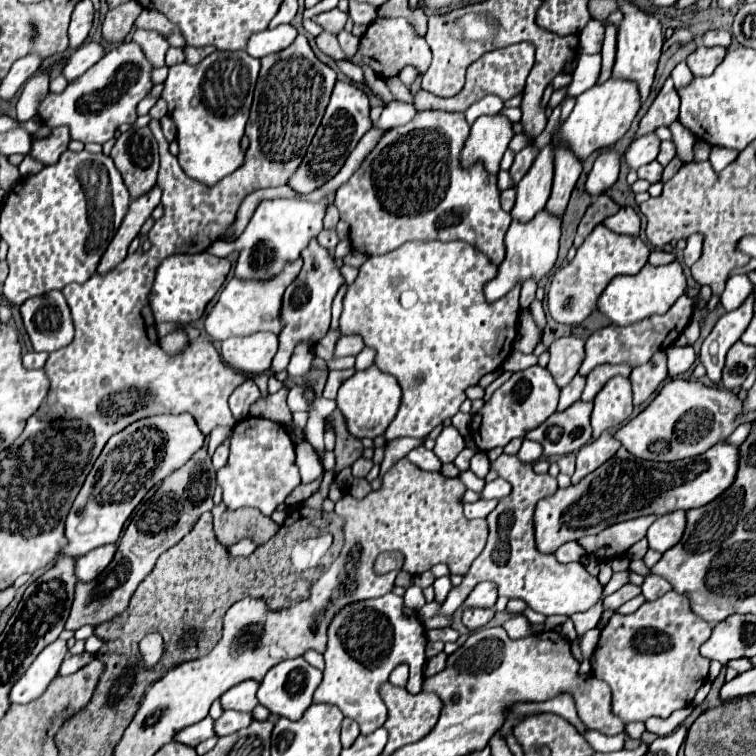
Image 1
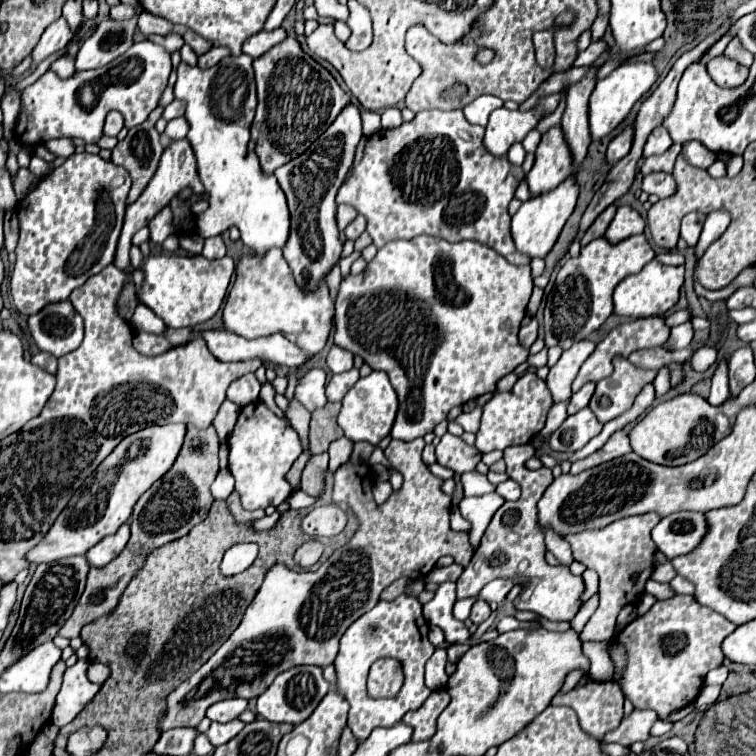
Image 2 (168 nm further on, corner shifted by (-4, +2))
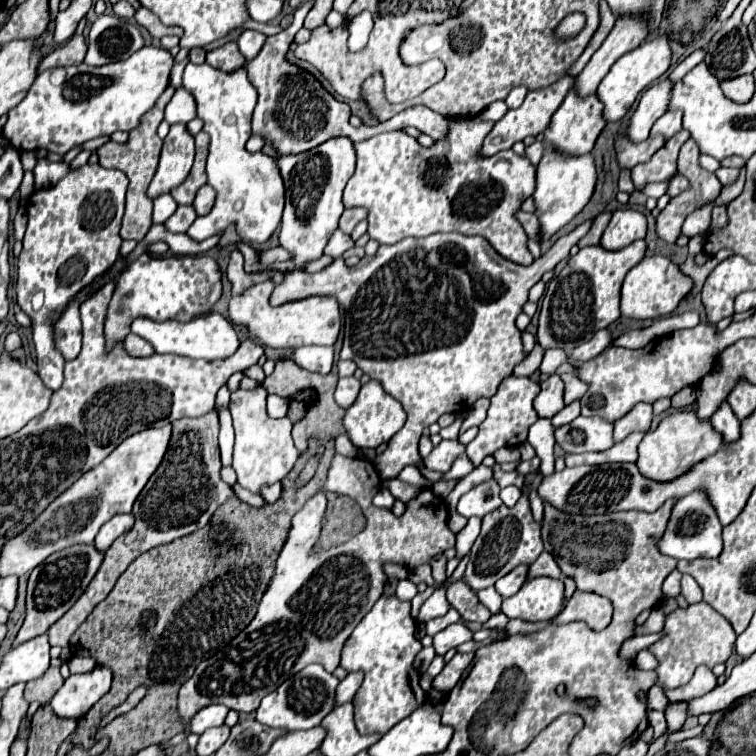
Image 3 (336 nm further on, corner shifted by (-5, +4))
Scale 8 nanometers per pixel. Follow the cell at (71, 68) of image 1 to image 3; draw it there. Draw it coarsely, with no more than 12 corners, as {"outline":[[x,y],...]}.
{"outline":[[101,15],[87,65],[127,59],[145,45],[135,21]]}

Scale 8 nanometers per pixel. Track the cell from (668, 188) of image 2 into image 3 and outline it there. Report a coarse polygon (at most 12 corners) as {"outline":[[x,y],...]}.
{"outline":[[673,175],[667,183],[667,195],[675,197],[689,187],[683,175]]}

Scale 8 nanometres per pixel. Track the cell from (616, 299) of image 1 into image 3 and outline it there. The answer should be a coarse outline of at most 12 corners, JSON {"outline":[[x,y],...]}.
{"outline":[[667,257],[637,263],[621,289],[621,315],[669,315],[691,291]]}

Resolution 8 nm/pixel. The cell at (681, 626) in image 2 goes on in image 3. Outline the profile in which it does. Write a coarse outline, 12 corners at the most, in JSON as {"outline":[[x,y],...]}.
{"outline":[[705,601],[665,615],[657,683],[648,708],[665,691],[689,683],[699,665],[725,663],[737,635]]}

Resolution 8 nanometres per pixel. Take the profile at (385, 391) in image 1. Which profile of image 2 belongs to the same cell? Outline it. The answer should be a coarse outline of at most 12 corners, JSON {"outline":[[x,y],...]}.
{"outline":[[372,371],[346,393],[338,425],[350,441],[390,435],[396,391]]}

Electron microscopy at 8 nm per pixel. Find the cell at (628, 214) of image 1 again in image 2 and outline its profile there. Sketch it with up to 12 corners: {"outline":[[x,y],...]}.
{"outline":[[624,205],[606,231],[608,243],[642,233],[640,213]]}

